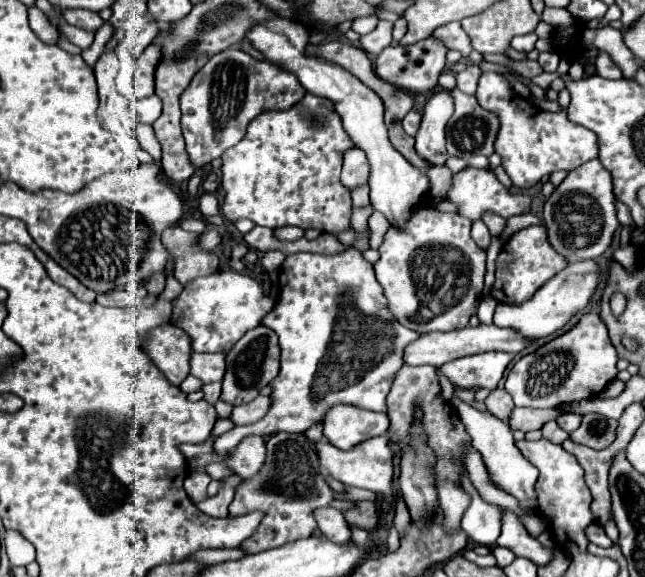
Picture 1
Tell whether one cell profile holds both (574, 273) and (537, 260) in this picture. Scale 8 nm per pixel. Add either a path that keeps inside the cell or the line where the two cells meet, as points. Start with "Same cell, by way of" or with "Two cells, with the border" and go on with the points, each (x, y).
Two cells, with the border (499, 303), (520, 304), (525, 300), (529, 300), (539, 288), (543, 287), (544, 283), (547, 283), (553, 276), (564, 270), (568, 263)

